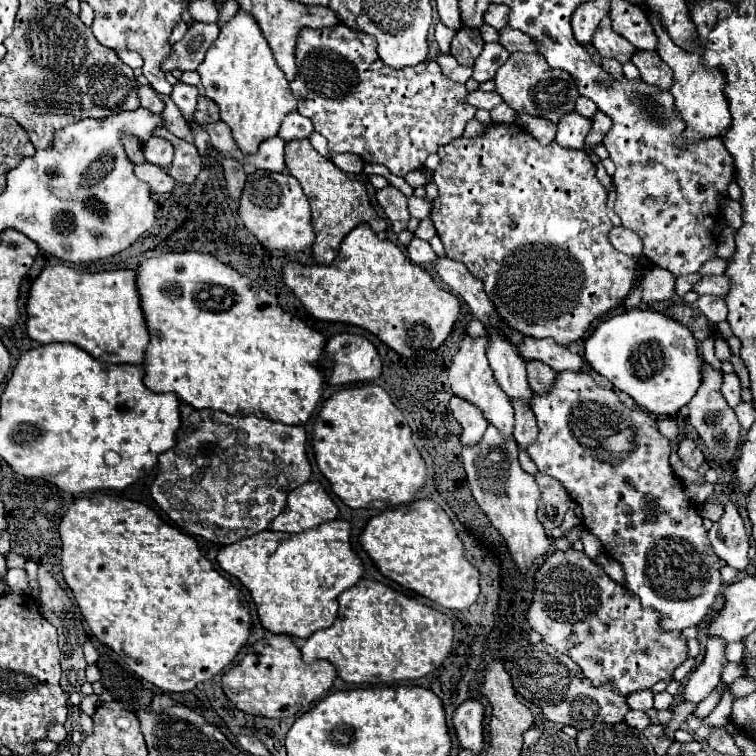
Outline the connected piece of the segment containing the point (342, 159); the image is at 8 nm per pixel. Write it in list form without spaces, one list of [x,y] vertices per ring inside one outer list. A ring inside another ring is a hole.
[[[342,153],[331,157],[332,162],[349,175],[361,173],[364,167],[363,160],[356,154]]]

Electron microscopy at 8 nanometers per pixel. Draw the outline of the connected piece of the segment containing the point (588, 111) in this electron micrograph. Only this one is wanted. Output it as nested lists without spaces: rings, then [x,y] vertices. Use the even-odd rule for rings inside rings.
[[[578,96],[576,112],[580,112],[580,114],[582,114],[582,116],[586,116],[586,118],[592,118],[592,116],[594,116],[594,112],[596,112],[596,104],[594,104],[594,102],[590,102],[590,100],[588,100],[588,98],[584,98],[584,96]]]

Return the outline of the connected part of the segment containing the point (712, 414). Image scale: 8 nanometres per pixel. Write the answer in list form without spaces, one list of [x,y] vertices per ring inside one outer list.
[[[706,364],[704,372],[706,372],[704,380],[702,380],[696,396],[688,404],[688,412],[690,412],[688,418],[690,418],[692,426],[696,428],[696,432],[700,434],[700,438],[704,440],[706,448],[712,452],[714,462],[720,468],[726,468],[726,466],[730,466],[736,460],[738,450],[740,450],[740,422],[738,422],[734,410],[728,406],[728,402],[724,400],[724,396],[720,392],[722,374],[716,372],[710,364]]]

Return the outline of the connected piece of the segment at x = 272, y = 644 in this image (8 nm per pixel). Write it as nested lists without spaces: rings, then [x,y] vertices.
[[[274,634],[270,638],[262,638],[258,640],[250,652],[238,662],[238,666],[230,668],[224,678],[222,678],[222,688],[224,694],[236,704],[236,708],[240,708],[246,714],[254,714],[254,716],[268,716],[268,718],[284,718],[284,716],[294,716],[300,710],[310,710],[316,702],[320,702],[322,694],[326,694],[332,688],[332,682],[336,680],[338,672],[334,668],[334,664],[326,662],[326,660],[318,660],[318,662],[304,662],[300,648],[294,644],[294,638],[288,634]]]

